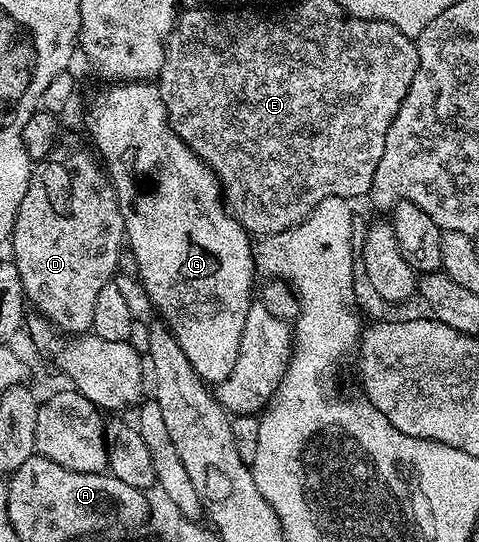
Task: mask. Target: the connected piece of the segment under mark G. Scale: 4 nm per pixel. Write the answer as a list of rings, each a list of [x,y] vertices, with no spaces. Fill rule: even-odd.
[[[119,81],[108,87],[111,88],[96,97],[87,127],[95,142],[94,150],[109,168],[109,178],[115,185],[125,243],[130,255],[132,253],[135,257],[143,291],[163,314],[162,322],[171,331],[177,345],[181,345],[185,357],[189,357],[189,365],[197,369],[204,383],[221,384],[237,365],[245,317],[253,310],[251,286],[257,272],[252,236],[227,210],[219,176],[194,155],[171,127],[158,86],[151,81]]]

